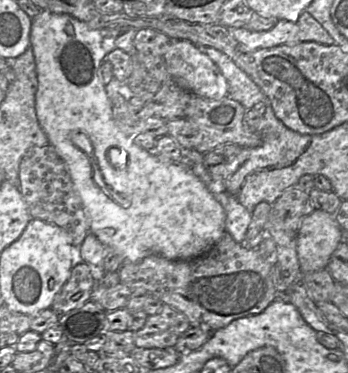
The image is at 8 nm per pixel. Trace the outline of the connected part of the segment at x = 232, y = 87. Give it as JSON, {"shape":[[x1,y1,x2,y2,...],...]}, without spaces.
{"shape":[[199,47,216,64,228,83,228,95,245,109,251,109,261,98,266,100,260,87,224,53,211,48]]}

